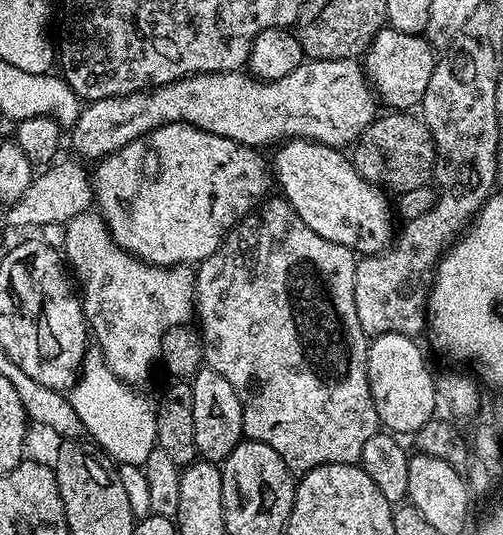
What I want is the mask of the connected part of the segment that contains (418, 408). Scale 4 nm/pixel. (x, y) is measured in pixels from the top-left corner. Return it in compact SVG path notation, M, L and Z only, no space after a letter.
M385 333L373 338L366 351L366 378L378 424L395 435L417 435L420 427L427 425L435 416L434 404L440 401L435 374L430 374L426 357L418 344L415 338Z

